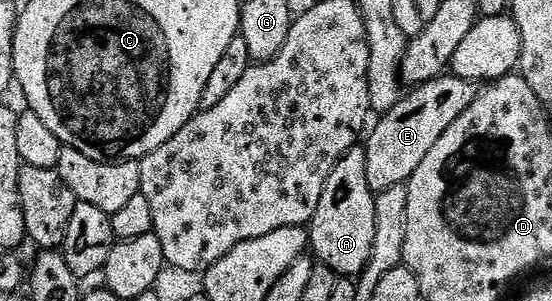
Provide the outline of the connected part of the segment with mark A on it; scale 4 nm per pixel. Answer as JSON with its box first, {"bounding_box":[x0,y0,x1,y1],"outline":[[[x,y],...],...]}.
{"bounding_box":[307,145,377,277],"outline":[[[360,145],[354,146],[346,153],[346,157],[342,157],[342,161],[338,161],[338,165],[334,165],[334,173],[330,173],[326,181],[326,189],[322,189],[322,201],[318,201],[318,209],[314,209],[314,217],[307,228],[311,254],[323,266],[330,268],[337,277],[359,277],[374,253],[376,197],[377,192],[372,191],[366,181],[364,148]]]}

